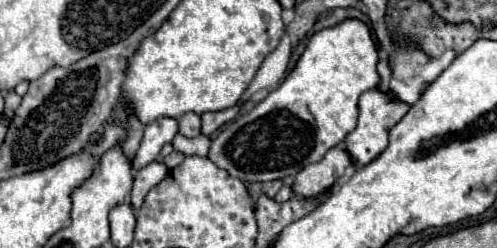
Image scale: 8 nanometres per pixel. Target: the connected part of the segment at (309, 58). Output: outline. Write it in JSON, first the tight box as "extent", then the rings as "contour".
{"extent":[208,18,380,182],"contour":[[[348,18],[336,26],[316,32],[300,56],[296,68],[274,92],[270,92],[252,112],[236,118],[226,126],[210,144],[208,158],[228,174],[244,182],[266,182],[266,180],[284,180],[296,176],[304,166],[322,160],[322,156],[344,142],[346,134],[356,128],[358,120],[358,98],[366,90],[372,90],[380,84],[380,74],[376,70],[380,56],[374,44],[370,28],[358,20]]]}

